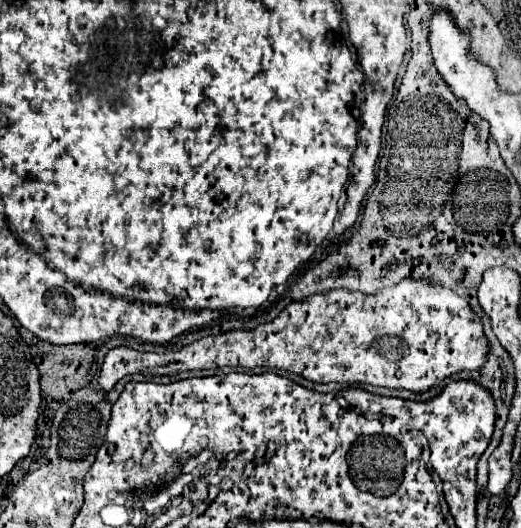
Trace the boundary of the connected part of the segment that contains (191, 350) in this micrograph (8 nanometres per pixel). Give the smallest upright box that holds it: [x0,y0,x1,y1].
[98,279,488,392]

